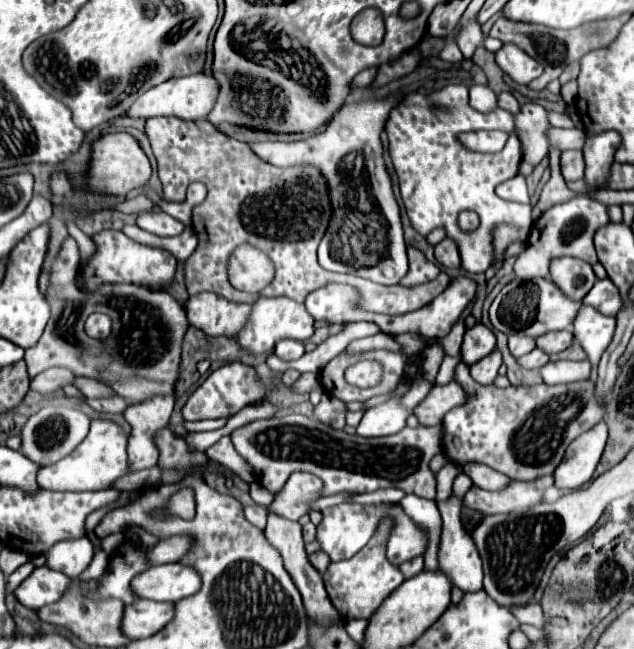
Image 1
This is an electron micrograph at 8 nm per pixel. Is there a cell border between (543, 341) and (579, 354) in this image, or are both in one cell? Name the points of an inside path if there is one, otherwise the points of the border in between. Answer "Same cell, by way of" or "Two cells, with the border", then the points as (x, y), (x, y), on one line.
Two cells, with the border (550, 356), (552, 354), (560, 353), (561, 351), (568, 349), (575, 342)

